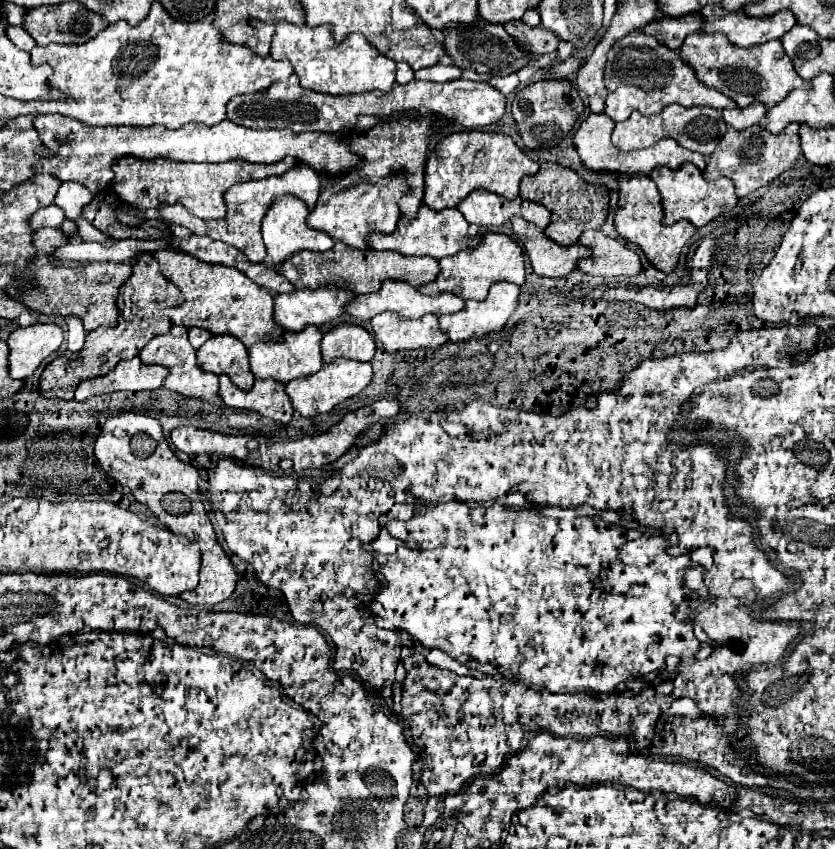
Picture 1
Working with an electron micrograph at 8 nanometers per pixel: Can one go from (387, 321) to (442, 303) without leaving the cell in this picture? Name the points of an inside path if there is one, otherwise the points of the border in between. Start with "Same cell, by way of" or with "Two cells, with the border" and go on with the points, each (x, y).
Two cells, with the border (368, 325), (374, 316), (387, 311), (397, 312), (397, 315), (405, 319), (418, 319), (429, 313), (436, 314), (439, 317)

